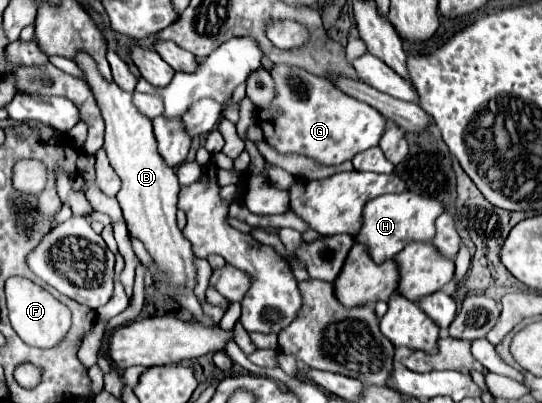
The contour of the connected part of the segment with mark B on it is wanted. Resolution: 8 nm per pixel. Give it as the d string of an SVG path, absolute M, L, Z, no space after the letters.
M81 52L77 54L75 62L83 70L93 90L93 96L97 100L97 106L101 108L101 116L105 120L103 150L107 152L111 166L115 168L115 172L123 182L117 194L117 200L121 204L129 234L133 238L139 238L147 248L147 252L151 254L153 264L163 278L159 288L161 292L169 290L169 286L173 292L179 292L183 288L193 290L197 284L197 266L195 266L193 246L177 228L177 220L175 220L179 182L173 168L169 168L157 152L157 142L151 130L151 122L145 120L145 116L137 112L137 108L133 108L129 92L123 92L115 82L111 84L101 78L91 56L85 56Z

